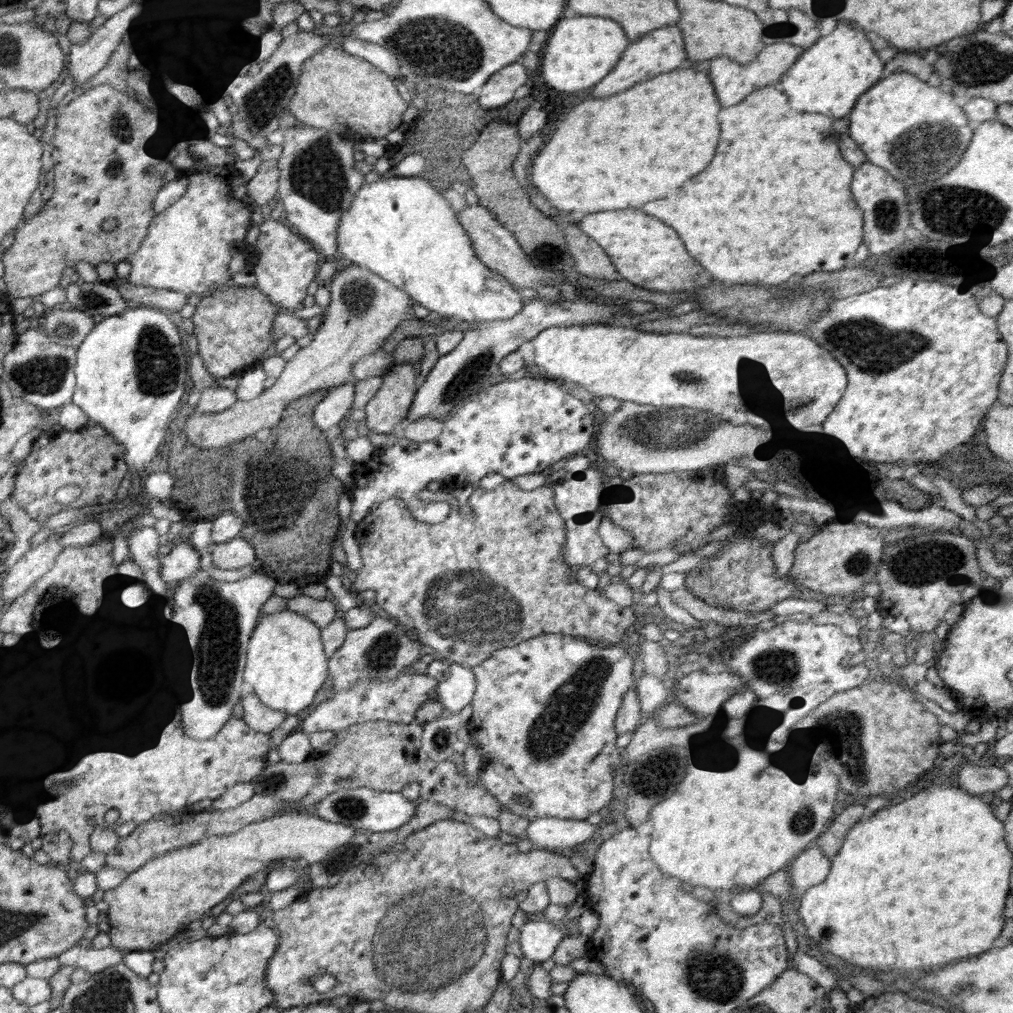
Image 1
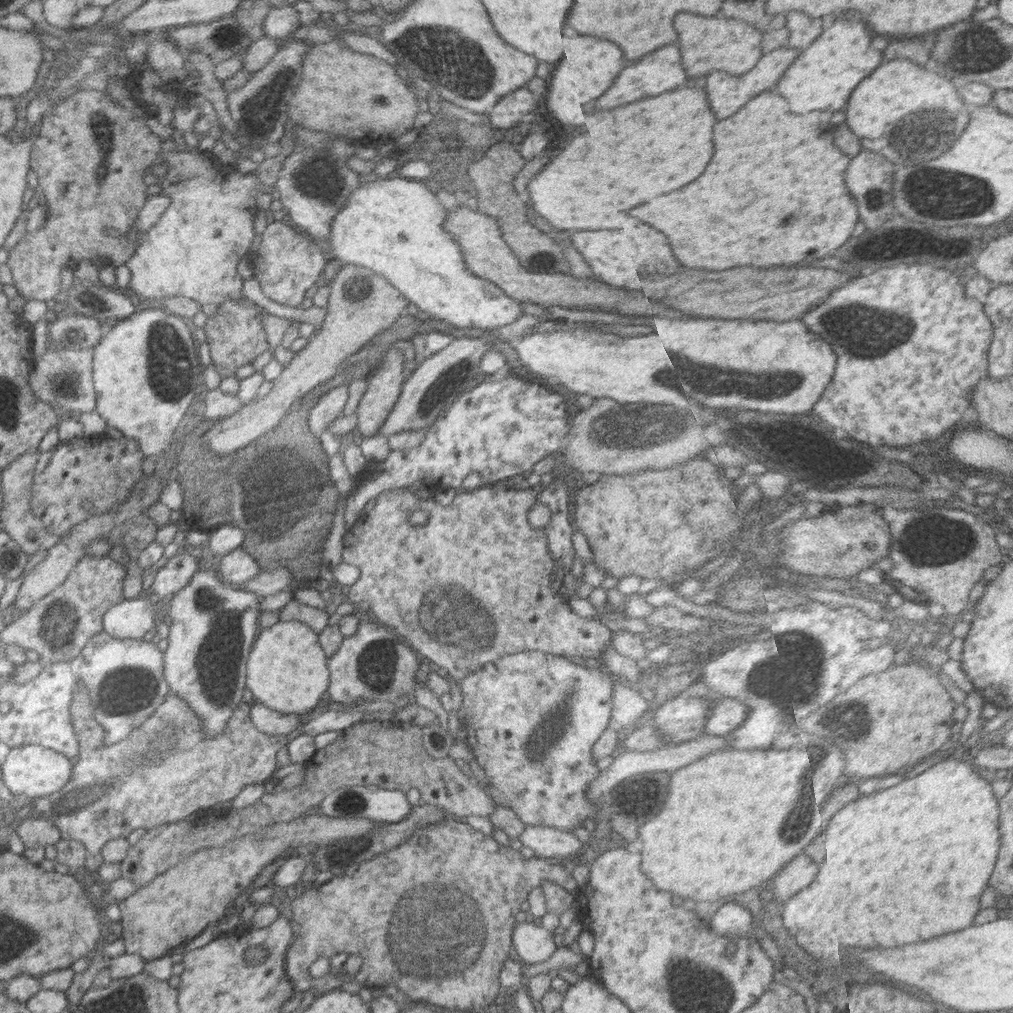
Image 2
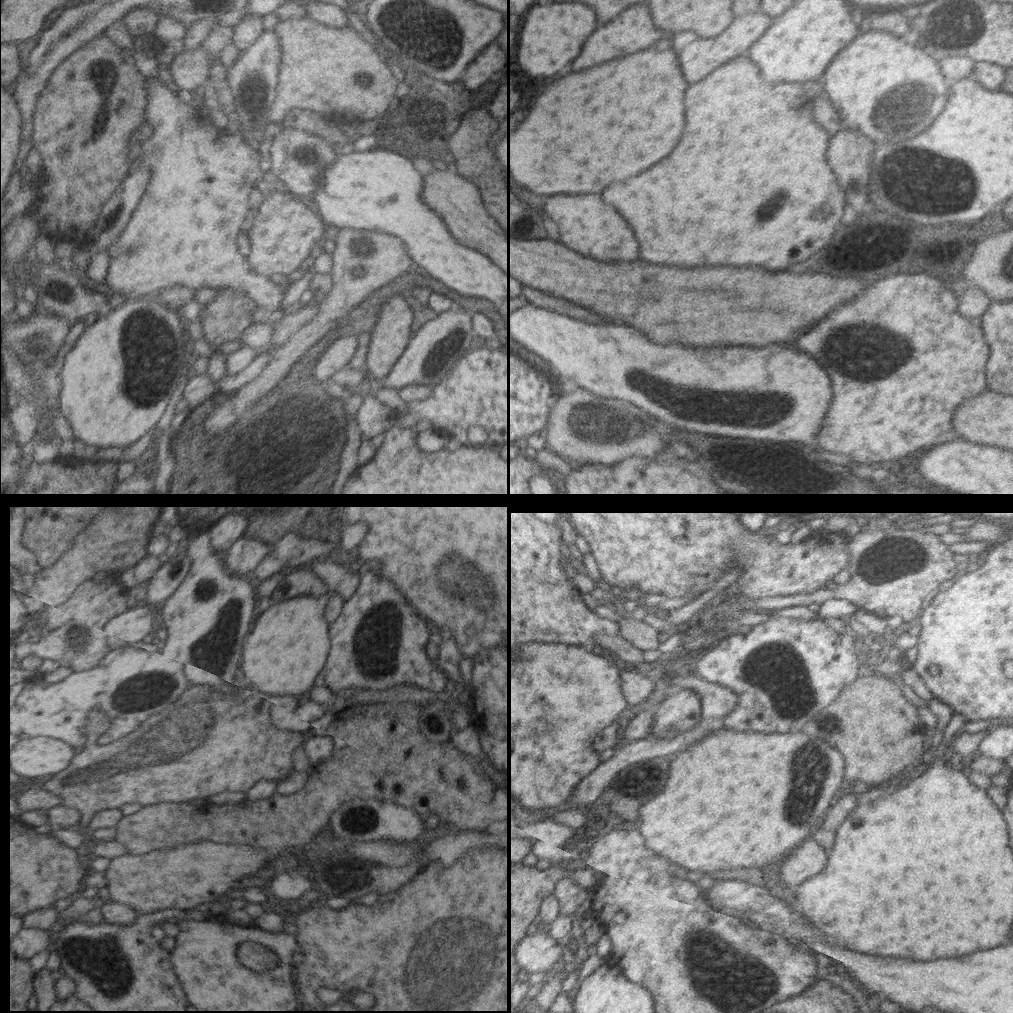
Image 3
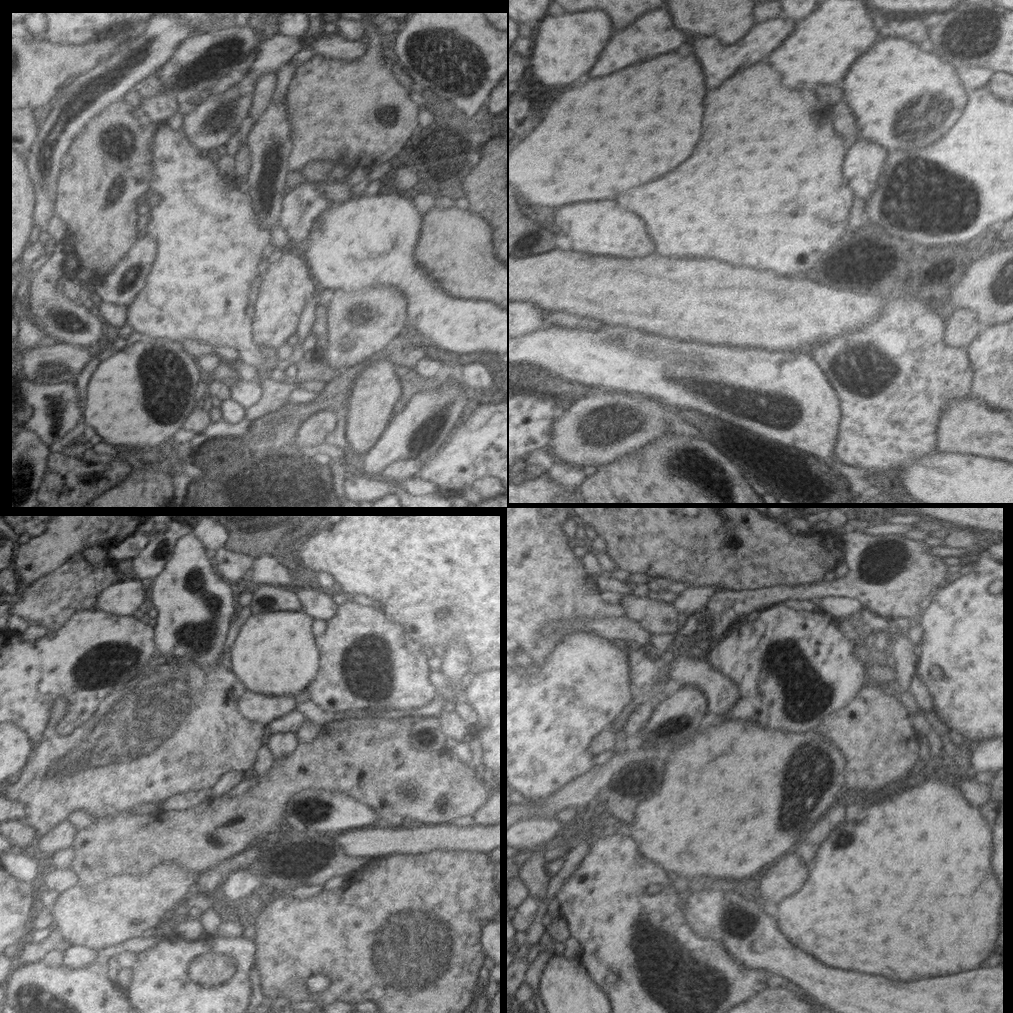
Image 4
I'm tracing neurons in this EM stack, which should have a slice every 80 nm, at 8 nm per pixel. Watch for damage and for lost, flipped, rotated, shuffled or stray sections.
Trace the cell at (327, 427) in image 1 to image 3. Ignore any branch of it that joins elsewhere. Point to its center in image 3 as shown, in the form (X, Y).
(338, 355)

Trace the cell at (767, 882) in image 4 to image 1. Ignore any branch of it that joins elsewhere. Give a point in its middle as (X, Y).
(808, 870)

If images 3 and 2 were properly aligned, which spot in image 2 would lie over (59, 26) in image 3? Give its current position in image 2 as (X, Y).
(52, 79)

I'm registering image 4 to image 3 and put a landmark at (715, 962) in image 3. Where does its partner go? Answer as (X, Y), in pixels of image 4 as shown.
(669, 969)

